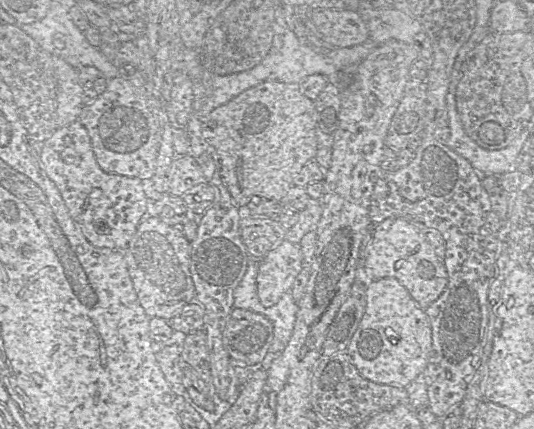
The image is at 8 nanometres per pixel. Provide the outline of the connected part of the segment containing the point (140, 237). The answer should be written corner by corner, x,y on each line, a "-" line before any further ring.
146,215
140,222
136,234
124,250
124,256
139,302
149,317
170,320
180,313
186,305
195,300
196,290
190,272
191,253
191,242
183,234
182,227
172,227
157,216
150,215

